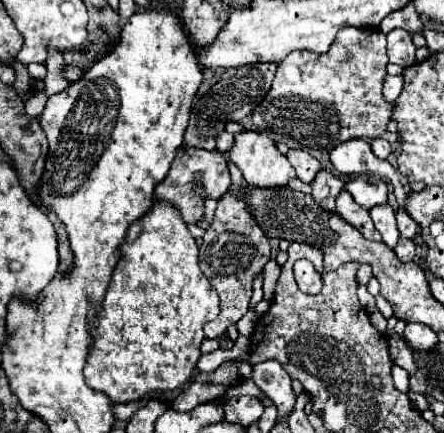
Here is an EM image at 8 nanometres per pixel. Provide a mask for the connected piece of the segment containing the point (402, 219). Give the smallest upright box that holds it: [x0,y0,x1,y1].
[396,210,418,238]

